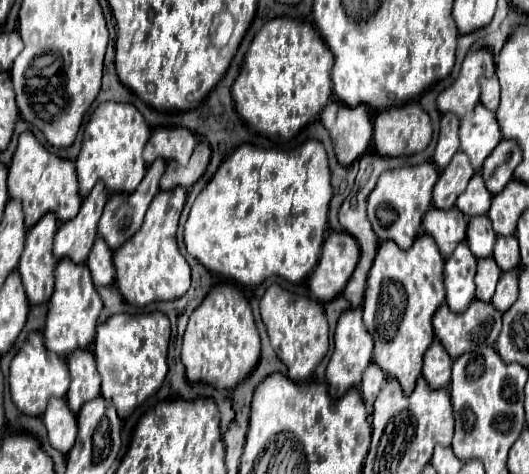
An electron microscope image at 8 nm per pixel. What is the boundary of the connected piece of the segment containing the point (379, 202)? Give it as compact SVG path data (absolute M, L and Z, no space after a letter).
M432 161L412 167L408 165L400 169L390 169L382 173L376 189L368 197L368 221L374 233L378 233L382 241L392 239L398 243L400 249L408 249L420 231L420 223L426 209L432 207L432 187L436 179L438 179L438 169L434 169Z

